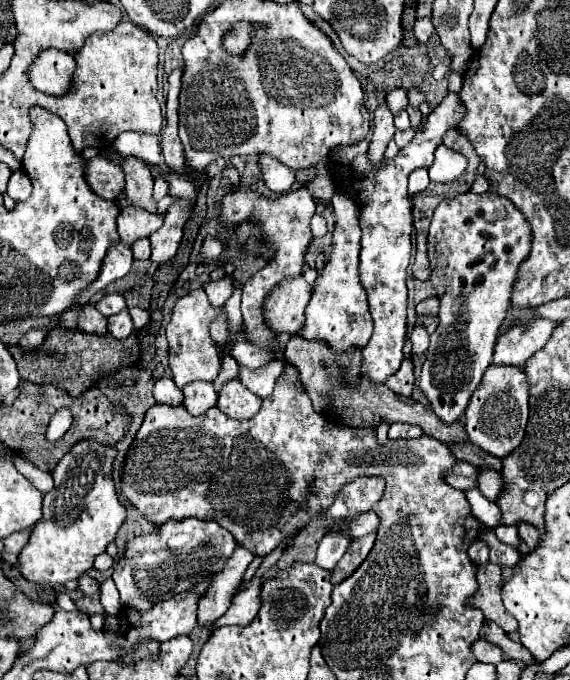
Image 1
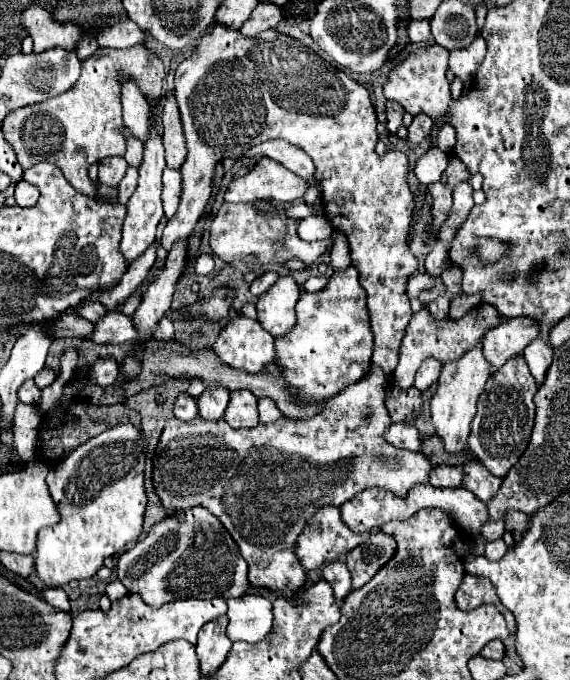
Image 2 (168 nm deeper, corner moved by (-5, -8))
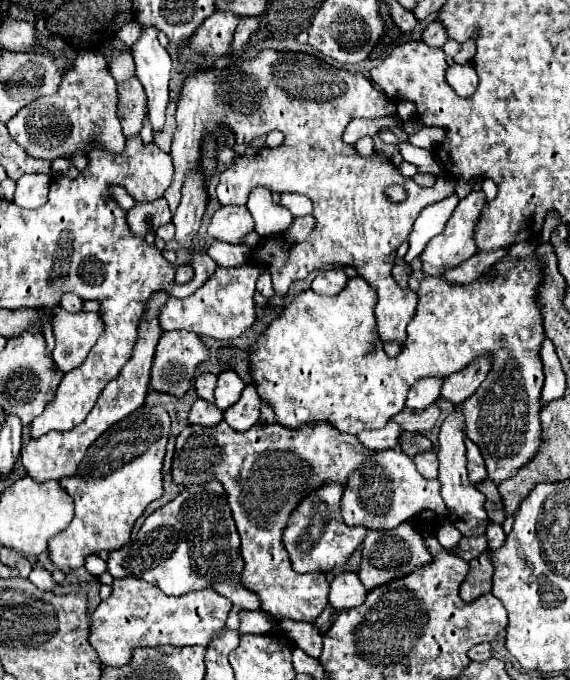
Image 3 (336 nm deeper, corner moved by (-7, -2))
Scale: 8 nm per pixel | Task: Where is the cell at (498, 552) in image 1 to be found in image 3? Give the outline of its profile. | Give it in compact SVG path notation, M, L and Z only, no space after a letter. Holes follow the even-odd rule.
M489 525L487 527L487 541L489 541L489 549L499 549L505 541L505 533L501 529L501 525Z

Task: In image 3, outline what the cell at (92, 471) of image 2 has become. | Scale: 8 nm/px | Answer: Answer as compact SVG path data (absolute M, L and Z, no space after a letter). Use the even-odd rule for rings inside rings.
M143 405L89 445L75 477L59 479L59 485L73 497L75 517L67 529L49 541L49 559L57 569L79 569L89 555L121 549L129 541L137 517L163 493L161 467L169 425L171 421L163 407Z

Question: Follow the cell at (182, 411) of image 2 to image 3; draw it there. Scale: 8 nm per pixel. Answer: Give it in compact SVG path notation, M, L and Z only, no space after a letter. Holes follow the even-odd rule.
M197 399L189 411L189 423L197 425L217 425L223 419L223 413L209 401Z

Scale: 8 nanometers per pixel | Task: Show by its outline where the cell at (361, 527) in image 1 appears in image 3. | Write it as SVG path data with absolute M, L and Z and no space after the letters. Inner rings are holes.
M337 483L323 485L321 489L313 491L309 497L301 501L301 505L293 511L287 529L283 531L285 549L291 555L293 569L297 573L311 573L311 571L331 571L345 565L351 553L363 543L367 529L363 527L349 527L341 519L339 513L339 495L343 487Z

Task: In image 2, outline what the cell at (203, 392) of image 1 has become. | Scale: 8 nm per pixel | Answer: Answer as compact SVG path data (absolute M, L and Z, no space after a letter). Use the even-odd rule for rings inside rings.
M207 387L203 395L197 399L199 415L203 419L221 419L229 403L229 393L231 391L225 387Z

